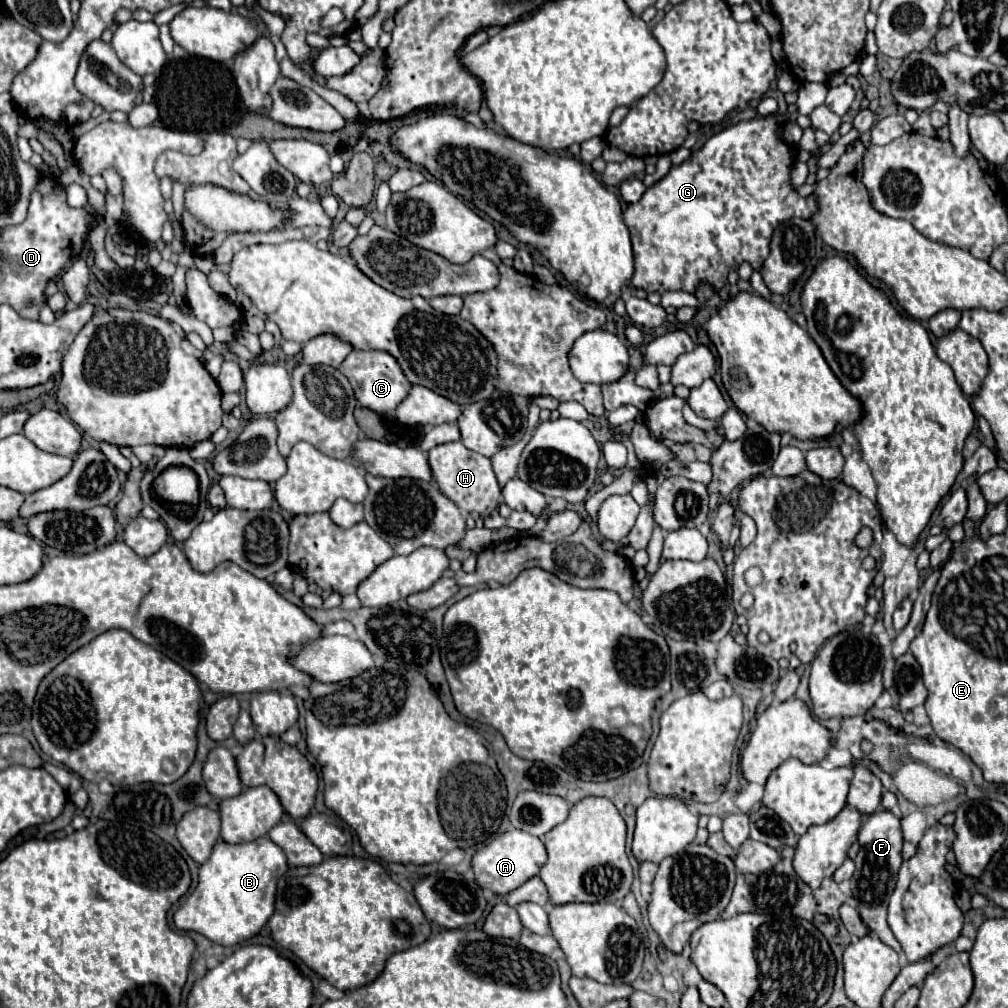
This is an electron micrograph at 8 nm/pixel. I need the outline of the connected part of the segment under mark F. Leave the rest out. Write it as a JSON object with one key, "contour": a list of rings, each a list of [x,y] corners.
{"contour":[[[878,809],[872,815],[868,815],[860,827],[858,833],[858,843],[860,843],[860,853],[854,859],[856,863],[856,871],[850,879],[850,887],[852,887],[852,897],[860,903],[860,915],[864,925],[876,935],[880,937],[882,943],[886,943],[888,947],[892,947],[898,955],[902,955],[900,943],[896,941],[896,937],[892,935],[888,923],[886,923],[886,907],[888,907],[888,899],[896,887],[896,875],[898,869],[902,865],[902,827],[900,827],[900,819],[886,809]]]}

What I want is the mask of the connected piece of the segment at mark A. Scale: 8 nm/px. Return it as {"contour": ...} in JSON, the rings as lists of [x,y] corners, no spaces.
{"contour":[[[514,829],[514,831],[506,831],[498,837],[494,837],[486,847],[482,847],[474,855],[472,867],[474,867],[476,881],[480,887],[492,889],[498,895],[508,895],[510,891],[518,889],[522,883],[526,883],[530,877],[538,875],[538,871],[546,863],[546,859],[548,859],[546,847],[538,837],[528,835],[526,831]]]}

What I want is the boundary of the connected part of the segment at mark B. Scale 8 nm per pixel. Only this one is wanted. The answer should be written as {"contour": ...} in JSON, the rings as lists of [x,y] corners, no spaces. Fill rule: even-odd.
{"contour":[[[268,835],[240,845],[230,845],[220,839],[210,859],[200,865],[198,887],[174,913],[174,925],[182,931],[198,931],[224,947],[238,945],[258,935],[272,917],[276,885],[286,871],[286,855]]]}

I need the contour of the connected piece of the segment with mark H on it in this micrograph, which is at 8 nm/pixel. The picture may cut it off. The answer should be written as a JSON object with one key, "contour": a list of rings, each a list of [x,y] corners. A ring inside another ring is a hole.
{"contour":[[[456,441],[456,443],[438,445],[432,451],[428,451],[428,461],[430,461],[436,483],[440,485],[440,491],[448,499],[452,499],[462,511],[466,513],[476,511],[478,515],[486,517],[496,509],[500,501],[500,487],[498,487],[498,481],[496,481],[496,475],[492,471],[492,463],[488,457],[476,451],[470,451],[462,445],[462,441]]]}

